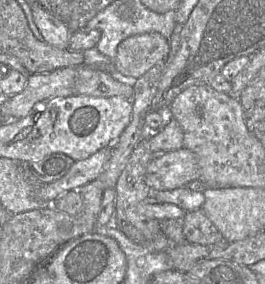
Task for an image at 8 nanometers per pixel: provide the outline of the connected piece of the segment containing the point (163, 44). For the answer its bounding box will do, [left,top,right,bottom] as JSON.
[113,33,169,80]

